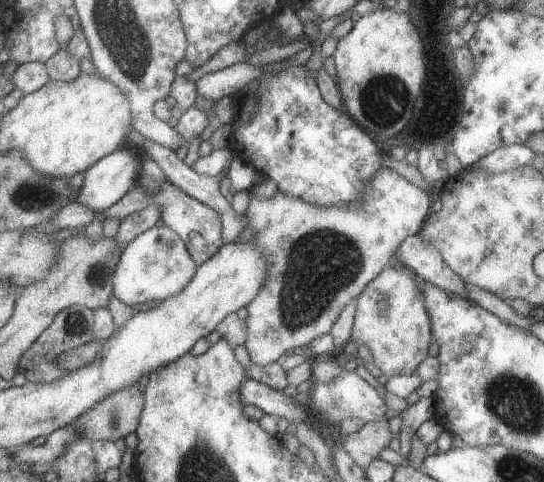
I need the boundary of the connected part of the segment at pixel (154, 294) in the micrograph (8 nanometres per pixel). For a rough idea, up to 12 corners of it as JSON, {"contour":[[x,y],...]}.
{"contour":[[179,232],[128,245],[116,295],[143,307],[178,295],[197,263]]}

